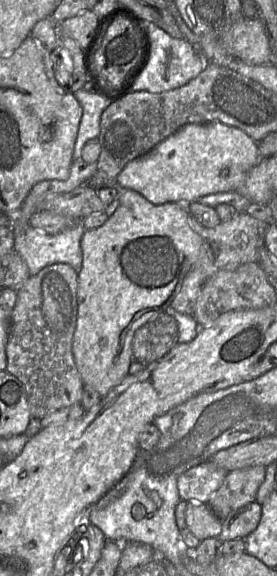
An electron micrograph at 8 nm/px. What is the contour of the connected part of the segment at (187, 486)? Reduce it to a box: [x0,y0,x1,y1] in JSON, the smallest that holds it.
[177,461,228,504]

